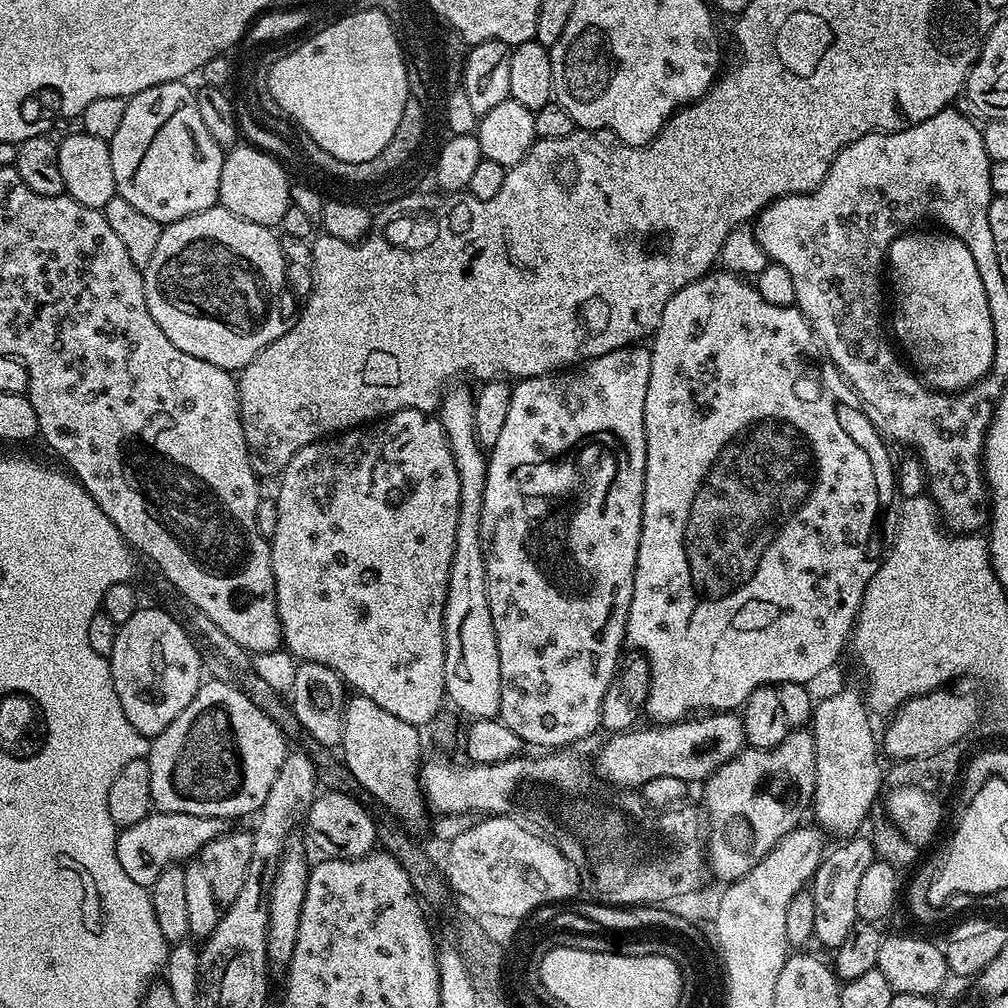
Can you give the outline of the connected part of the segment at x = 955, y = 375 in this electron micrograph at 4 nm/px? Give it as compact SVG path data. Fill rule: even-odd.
M909 230L888 247L886 268L894 290L894 330L924 382L936 391L956 392L991 371L994 322L974 254L943 230Z

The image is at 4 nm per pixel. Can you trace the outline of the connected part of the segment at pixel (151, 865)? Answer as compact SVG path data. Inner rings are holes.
M156 810L142 818L142 822L134 822L134 826L119 829L116 838L116 857L122 870L126 870L126 874L130 874L134 882L138 882L138 886L151 889L158 874L162 874L165 868L199 857L205 844L219 836L225 828L225 821L214 816L164 813Z

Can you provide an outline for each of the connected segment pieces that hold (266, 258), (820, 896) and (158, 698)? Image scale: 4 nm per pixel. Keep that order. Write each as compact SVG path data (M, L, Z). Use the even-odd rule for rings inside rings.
M219 206L207 208L198 214L190 214L186 218L175 220L173 224L165 224L163 229L162 238L158 238L158 246L154 249L154 258L150 258L150 266L146 266L142 270L146 306L150 310L154 322L158 322L162 334L166 334L166 338L170 338L170 342L174 342L174 346L178 346L178 350L199 360L210 362L219 368L244 369L262 349L270 346L270 342L277 340L284 333L286 327L286 320L284 321L284 316L280 313L280 291L284 288L284 272L286 273L284 255L280 249L280 236L273 229L258 226L254 222L246 222L246 218L238 218L238 214L230 214L230 210Z
M856 834L845 839L836 849L829 851L820 861L818 870L812 875L810 891L814 898L814 930L812 935L815 943L822 947L835 950L846 942L852 927L858 922L856 911L858 910L857 895L858 885L866 869L877 859L876 849L872 847L871 839L864 834Z
M160 606L137 607L134 618L117 627L110 663L114 690L118 690L118 702L122 702L126 718L130 718L130 726L149 738L162 734L182 714L202 683L195 639Z

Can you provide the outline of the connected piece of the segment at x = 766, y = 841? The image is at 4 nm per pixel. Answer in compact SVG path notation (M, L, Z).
M792 730L788 737L773 748L745 747L739 754L726 761L713 776L703 781L704 804L712 825L706 828L706 861L711 875L723 882L740 880L775 844L792 832L801 823L800 811L812 803L816 785L816 759L814 758L814 738L811 731Z

